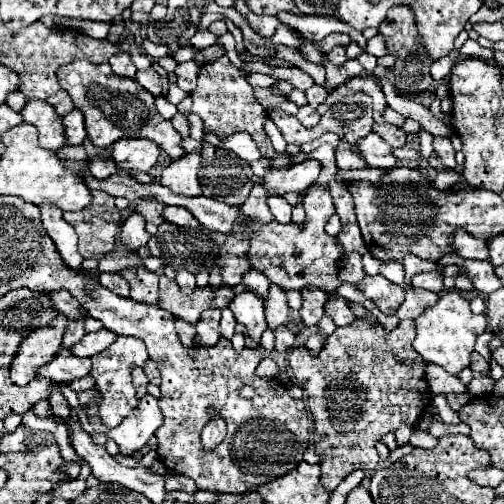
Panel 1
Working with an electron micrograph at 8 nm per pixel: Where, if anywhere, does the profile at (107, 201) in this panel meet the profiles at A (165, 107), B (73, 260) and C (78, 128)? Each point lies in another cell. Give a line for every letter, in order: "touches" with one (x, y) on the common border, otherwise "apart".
A: apart
B: touches (76, 236)
C: apart

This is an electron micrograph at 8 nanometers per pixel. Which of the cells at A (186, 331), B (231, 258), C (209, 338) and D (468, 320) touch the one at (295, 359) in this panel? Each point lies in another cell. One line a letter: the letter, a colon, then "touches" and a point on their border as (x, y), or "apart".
A: apart
B: apart
C: apart
D: touches (412, 345)

